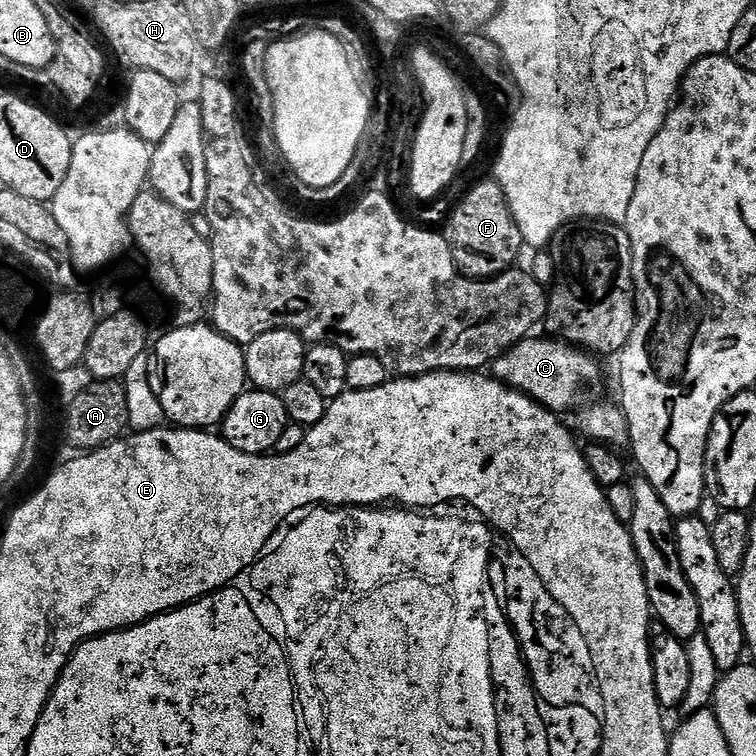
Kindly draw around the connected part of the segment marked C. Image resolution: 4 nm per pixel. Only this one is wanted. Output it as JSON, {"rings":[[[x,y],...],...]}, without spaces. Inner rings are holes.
{"rings":[[[559,338],[536,339],[523,340],[509,352],[503,352],[490,365],[491,375],[508,387],[524,392],[531,400],[537,400],[542,407],[564,414],[571,406],[572,399],[583,390],[584,384],[592,384],[599,378],[600,368],[591,360],[593,357],[579,347]]]}

